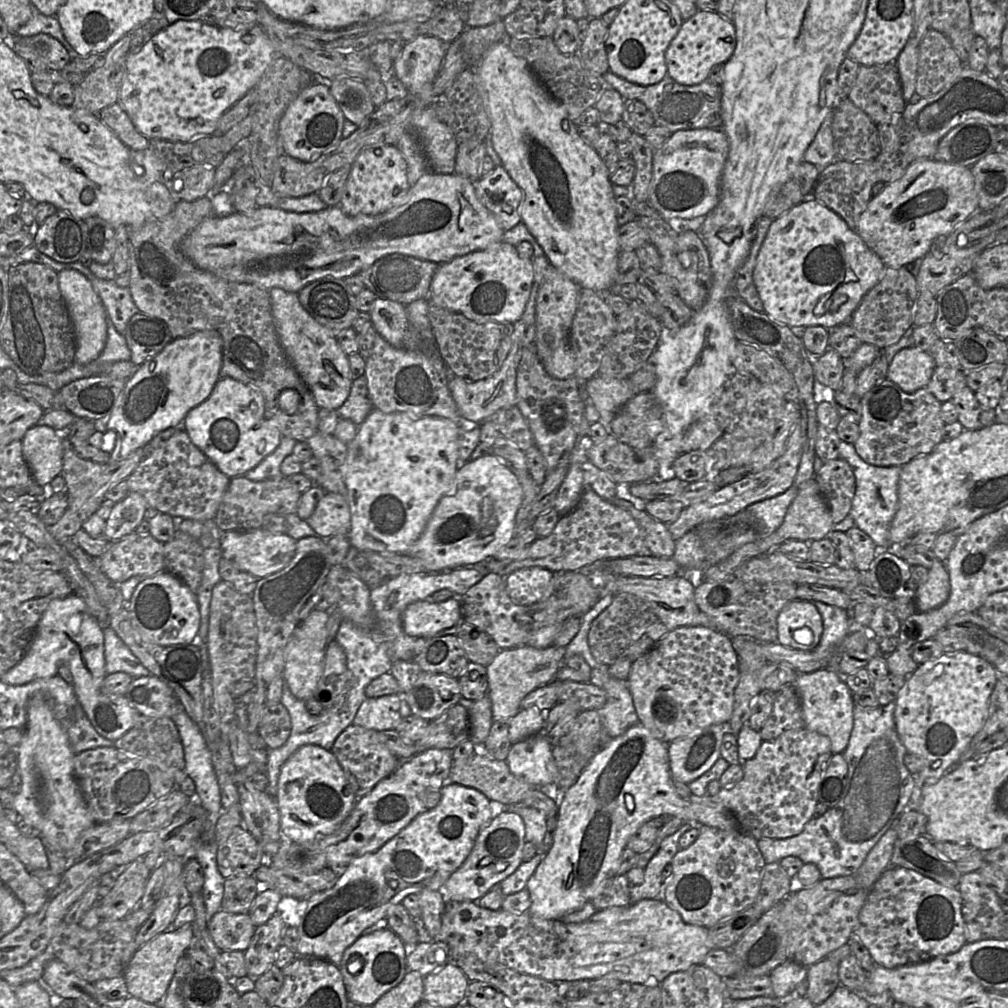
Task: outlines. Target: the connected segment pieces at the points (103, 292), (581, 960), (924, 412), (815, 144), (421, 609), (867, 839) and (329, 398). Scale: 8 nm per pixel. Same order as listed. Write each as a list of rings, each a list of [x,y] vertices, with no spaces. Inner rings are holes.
[[[80,261],[66,264],[67,269],[77,269],[91,282],[115,329],[123,334],[129,320],[140,312],[133,301],[129,287],[119,287],[115,280],[104,280],[96,277]]]
[[[662,898],[644,899],[626,907],[598,910],[581,923],[531,918],[528,912],[493,911],[474,902],[450,902],[442,914],[440,931],[433,940],[423,928],[421,919],[416,924],[419,942],[446,942],[459,946],[460,941],[462,952],[476,956],[487,965],[506,967],[553,982],[613,977],[621,982],[660,986],[671,973],[686,970],[694,964],[703,964],[706,954],[712,949],[708,928],[686,923]]]
[[[887,377],[880,380],[861,399],[860,435],[854,444],[858,455],[875,466],[903,466],[912,459],[930,453],[943,440],[945,423],[941,417],[941,402],[926,387],[906,393]]]
[[[833,112],[826,116],[815,138],[803,155],[804,161],[814,164],[820,170],[838,158],[832,132],[832,122]]]
[[[459,597],[442,602],[420,600],[409,604],[401,615],[404,632],[413,637],[430,638],[443,629],[457,626],[462,620]]]
[[[895,701],[874,708],[854,704],[853,729],[848,745],[842,752],[848,766],[848,774],[839,803],[828,808],[820,817],[811,818],[803,830],[795,836],[786,839],[762,838],[757,840],[757,846],[766,863],[779,862],[787,856],[796,856],[805,864],[815,864],[820,871],[821,878],[824,879],[853,875],[859,869],[873,846],[896,823],[898,816],[911,806],[911,798],[917,783],[917,778],[904,764],[907,750],[896,730],[895,708]]]
[[[278,287],[268,292],[276,332],[287,357],[312,391],[317,406],[337,410],[347,399],[353,381],[350,379],[348,355],[335,335],[305,310],[297,293]]]

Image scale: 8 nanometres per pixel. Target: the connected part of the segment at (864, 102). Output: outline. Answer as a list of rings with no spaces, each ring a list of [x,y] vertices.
[[[892,63],[863,66],[847,96],[874,124],[885,122],[905,109],[901,80]]]

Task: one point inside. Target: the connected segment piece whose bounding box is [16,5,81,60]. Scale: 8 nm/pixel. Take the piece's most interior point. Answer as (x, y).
(38, 23)

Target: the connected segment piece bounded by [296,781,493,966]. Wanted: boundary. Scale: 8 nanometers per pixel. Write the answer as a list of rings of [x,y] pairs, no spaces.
[[[447,781],[440,792],[441,800],[436,807],[419,814],[377,851],[351,862],[333,887],[317,892],[307,899],[307,907],[297,927],[298,957],[315,957],[340,966],[344,951],[358,938],[388,927],[386,916],[393,905],[400,904],[408,895],[419,894],[423,890],[443,890],[445,882],[470,854],[481,829],[493,818],[489,799],[474,788]]]

